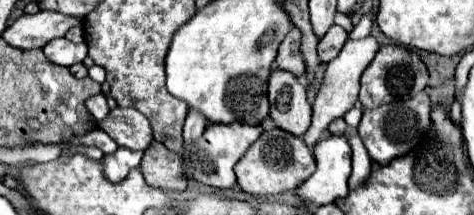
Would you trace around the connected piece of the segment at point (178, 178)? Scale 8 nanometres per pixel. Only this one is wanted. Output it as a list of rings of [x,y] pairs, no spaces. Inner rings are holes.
[[[153,141],[145,151],[141,161],[141,171],[145,175],[145,183],[151,187],[161,187],[167,191],[187,189],[181,155],[169,151],[157,141]]]

